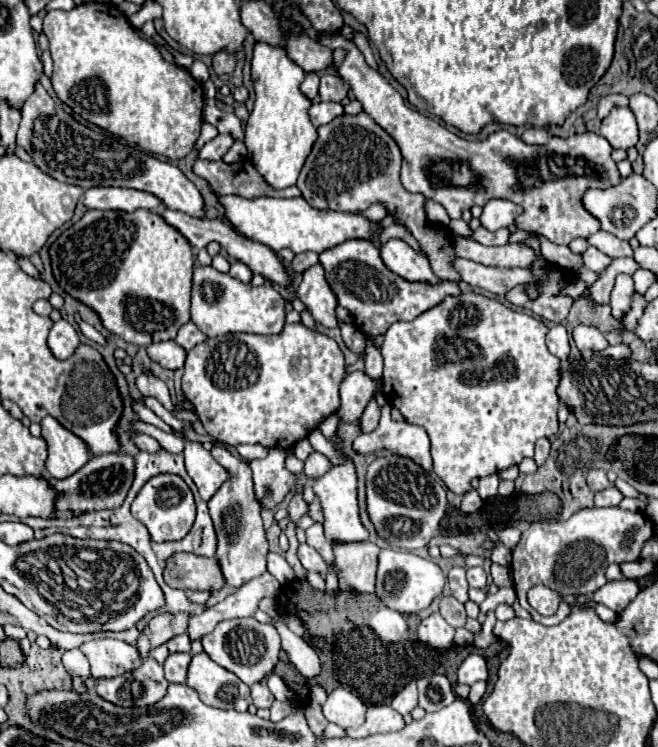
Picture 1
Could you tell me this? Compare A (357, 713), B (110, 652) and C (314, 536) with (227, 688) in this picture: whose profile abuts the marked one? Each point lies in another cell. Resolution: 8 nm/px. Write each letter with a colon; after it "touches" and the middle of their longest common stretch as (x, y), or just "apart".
A: apart
B: apart
C: apart

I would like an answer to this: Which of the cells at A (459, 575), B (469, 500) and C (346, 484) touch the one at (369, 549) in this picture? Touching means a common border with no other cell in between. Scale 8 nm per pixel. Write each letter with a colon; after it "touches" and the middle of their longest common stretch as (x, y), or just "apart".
A: apart
B: apart
C: touches (350, 542)

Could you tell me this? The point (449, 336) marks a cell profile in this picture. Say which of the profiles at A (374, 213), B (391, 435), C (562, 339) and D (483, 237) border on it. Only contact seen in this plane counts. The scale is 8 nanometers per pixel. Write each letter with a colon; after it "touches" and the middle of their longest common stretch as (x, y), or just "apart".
A: apart
B: touches (427, 437)
C: touches (549, 350)
D: apart

